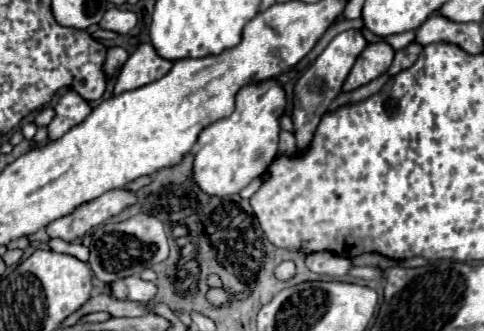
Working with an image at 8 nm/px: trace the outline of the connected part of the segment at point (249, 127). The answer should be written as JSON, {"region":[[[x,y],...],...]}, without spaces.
{"region":[[[274,81],[242,87],[236,95],[236,111],[208,125],[196,143],[192,181],[200,191],[214,197],[240,193],[252,179],[256,179],[278,153],[278,117],[286,107],[284,89]]]}

